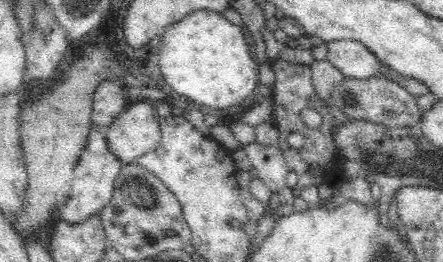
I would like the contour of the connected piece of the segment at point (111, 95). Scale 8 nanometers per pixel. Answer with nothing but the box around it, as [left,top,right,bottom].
[92,80,126,129]

